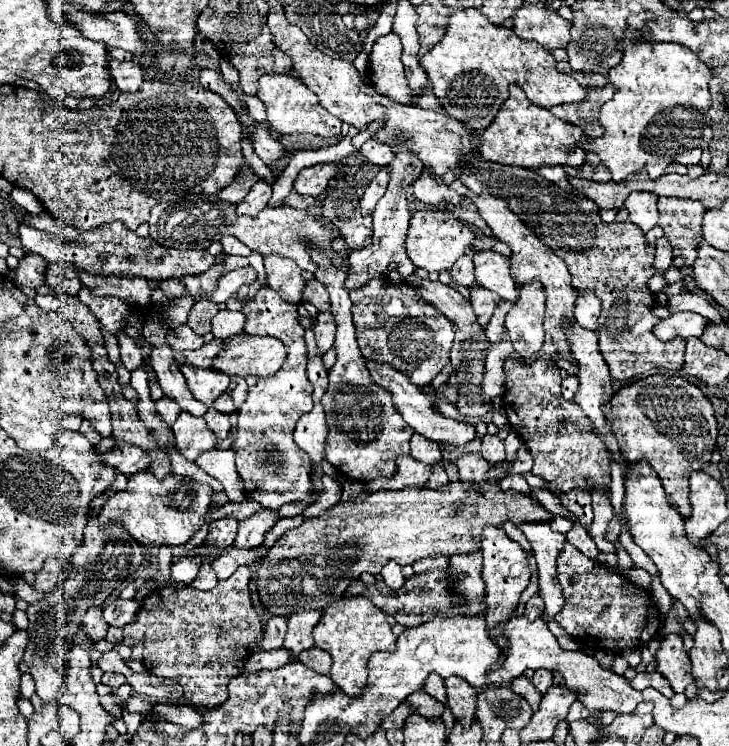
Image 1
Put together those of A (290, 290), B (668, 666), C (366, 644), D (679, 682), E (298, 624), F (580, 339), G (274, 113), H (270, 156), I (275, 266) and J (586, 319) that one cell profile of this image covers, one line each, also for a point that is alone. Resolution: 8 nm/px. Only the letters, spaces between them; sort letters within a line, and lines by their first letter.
A I
B D
C
E
F
G
H
J

